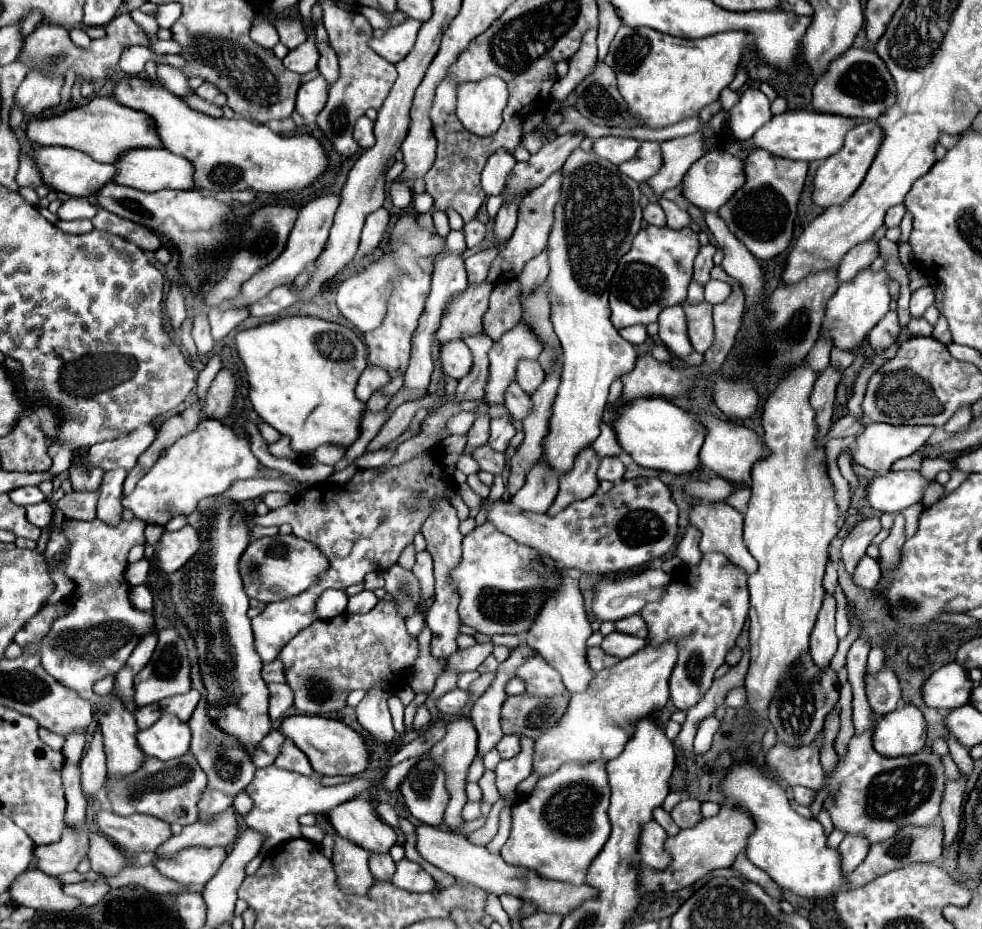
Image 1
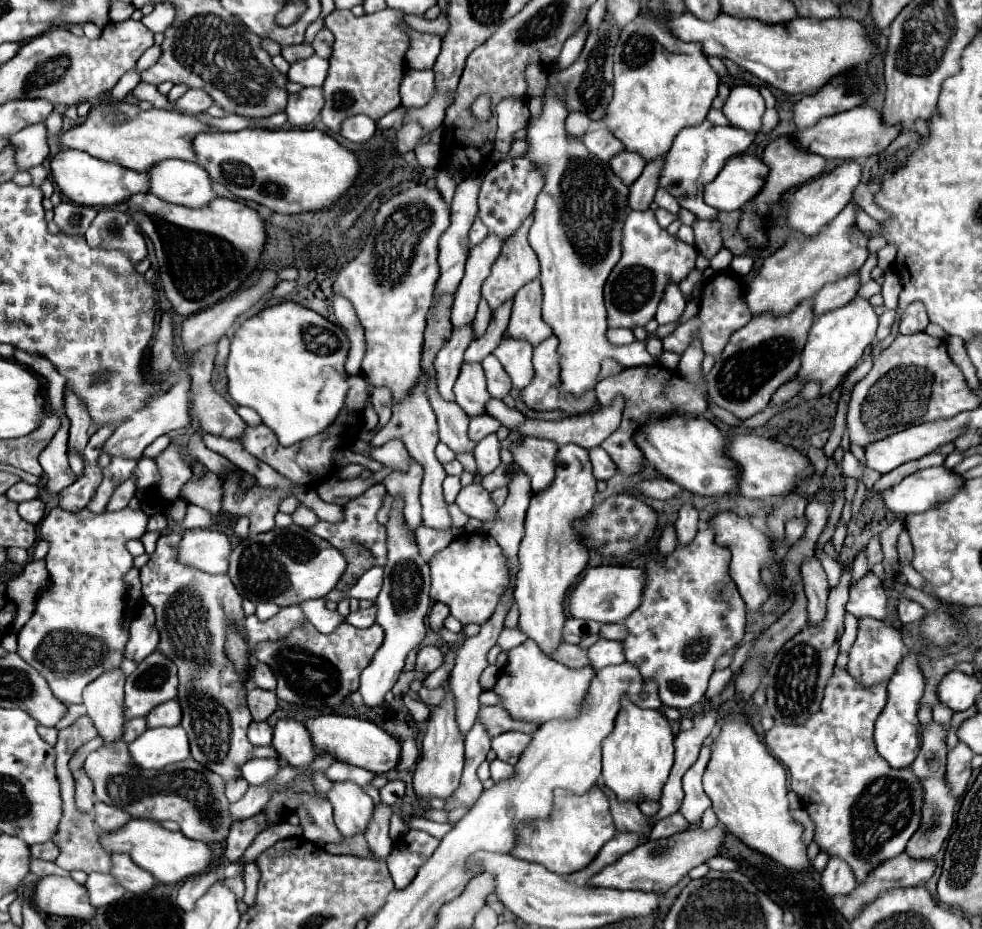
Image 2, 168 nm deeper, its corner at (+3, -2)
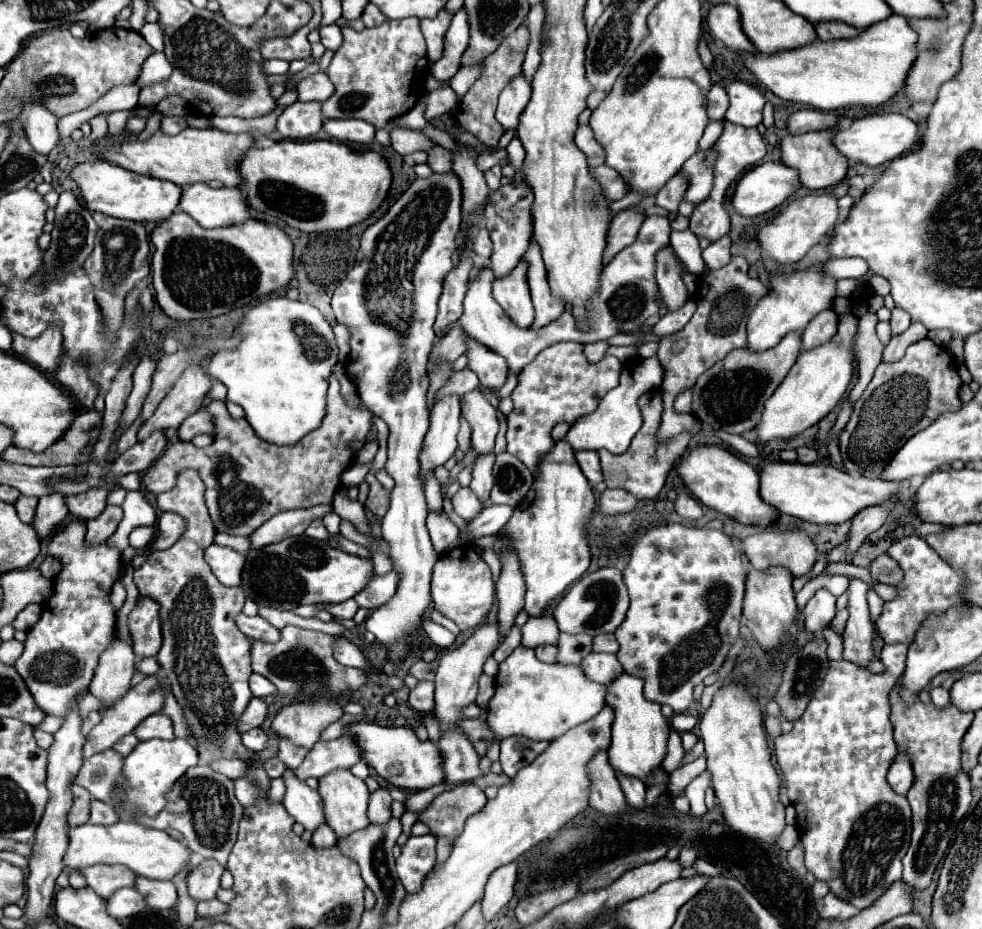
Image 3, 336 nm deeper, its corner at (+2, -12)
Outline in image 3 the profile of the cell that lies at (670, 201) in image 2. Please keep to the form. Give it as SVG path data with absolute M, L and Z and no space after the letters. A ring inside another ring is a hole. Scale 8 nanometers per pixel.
M679 173L671 177L665 187L655 195L655 205L667 209L667 211L677 211L681 199L683 199L683 189L687 189L687 175Z

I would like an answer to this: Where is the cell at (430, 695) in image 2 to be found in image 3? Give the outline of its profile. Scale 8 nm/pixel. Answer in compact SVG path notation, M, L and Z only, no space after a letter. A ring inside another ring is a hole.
M419 681L409 693L409 705L415 711L429 713L435 705L435 701L433 701L433 681Z

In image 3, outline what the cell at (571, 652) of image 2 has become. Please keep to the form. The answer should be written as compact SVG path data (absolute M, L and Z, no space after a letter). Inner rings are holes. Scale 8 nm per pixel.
M537 645L537 647L535 647L535 653L537 653L537 657L539 657L541 661L545 661L545 663L557 661L557 649L555 649L555 645Z

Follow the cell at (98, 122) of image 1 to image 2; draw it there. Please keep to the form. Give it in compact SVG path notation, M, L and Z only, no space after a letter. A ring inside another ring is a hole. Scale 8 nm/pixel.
M116 101L116 123L114 123L114 103L100 103L90 109L84 123L68 129L60 135L60 145L68 149L78 149L94 155L96 159L106 159L108 163L118 163L132 171L148 171L154 163L162 159L184 159L194 161L194 151L190 139L200 131L210 127L198 123L190 115L180 115L162 109L142 111L138 105Z

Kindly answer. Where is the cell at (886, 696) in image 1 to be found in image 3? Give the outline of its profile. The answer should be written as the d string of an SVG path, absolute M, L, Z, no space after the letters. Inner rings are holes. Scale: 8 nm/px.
M851 577L849 579L849 601L847 601L847 609L849 609L849 619L847 619L847 627L843 633L843 659L847 661L855 661L861 667L867 667L869 661L877 659L873 655L873 631L875 627L871 625L871 617L869 617L869 609L867 609L867 591L871 589L869 583Z

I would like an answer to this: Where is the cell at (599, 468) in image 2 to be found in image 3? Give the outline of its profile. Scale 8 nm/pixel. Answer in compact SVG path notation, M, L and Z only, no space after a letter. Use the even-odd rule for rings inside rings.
M575 451L575 457L577 457L577 463L579 463L583 475L587 477L587 481L589 481L591 485L603 481L597 451Z

